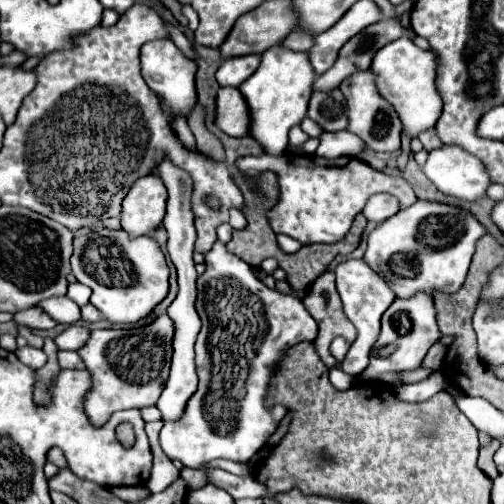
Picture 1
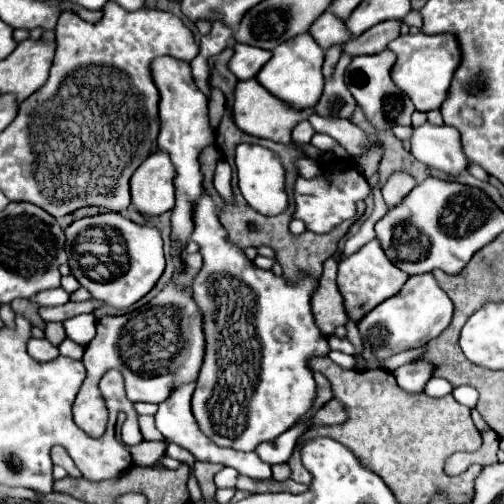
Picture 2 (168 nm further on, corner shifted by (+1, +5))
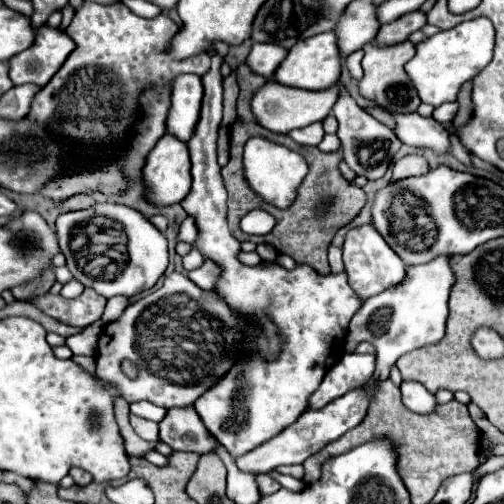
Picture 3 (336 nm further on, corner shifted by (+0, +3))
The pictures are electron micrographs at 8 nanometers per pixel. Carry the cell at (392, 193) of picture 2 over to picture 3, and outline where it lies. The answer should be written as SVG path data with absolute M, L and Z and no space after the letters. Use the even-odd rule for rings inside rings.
M404 156L402 160L398 160L394 164L392 170L392 180L390 182L400 182L404 178L412 178L412 176L422 176L428 172L428 162L422 156Z

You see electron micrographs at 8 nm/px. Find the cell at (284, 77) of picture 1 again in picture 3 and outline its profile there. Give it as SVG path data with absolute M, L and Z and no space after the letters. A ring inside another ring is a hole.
M332 32L326 34L316 34L312 38L296 42L288 56L282 60L282 64L274 72L274 80L278 84L290 86L290 88L300 88L300 90L310 90L310 92L320 92L326 90L326 86L334 86L340 78L340 54L336 48L336 38Z

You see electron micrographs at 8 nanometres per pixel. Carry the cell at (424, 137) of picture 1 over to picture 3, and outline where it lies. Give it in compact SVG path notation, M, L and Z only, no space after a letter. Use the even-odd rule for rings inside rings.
M456 102L442 104L442 106L438 106L438 108L434 110L432 118L434 118L436 122L440 122L440 124L444 124L444 122L452 122L452 118L454 118L456 110L458 110L458 104L456 104Z

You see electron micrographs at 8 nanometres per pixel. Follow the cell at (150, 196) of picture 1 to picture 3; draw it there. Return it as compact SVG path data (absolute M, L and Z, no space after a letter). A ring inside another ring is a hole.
M164 134L146 158L146 166L142 168L142 186L146 190L146 200L154 206L170 206L180 202L190 190L190 156L186 144L170 134Z

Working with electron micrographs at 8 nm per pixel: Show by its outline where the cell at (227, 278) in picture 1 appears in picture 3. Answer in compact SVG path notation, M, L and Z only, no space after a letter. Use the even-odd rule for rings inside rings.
M218 52L212 54L212 66L202 76L204 86L204 102L200 120L196 126L194 136L188 142L190 150L190 162L192 162L192 188L188 196L182 200L182 208L190 218L194 218L198 228L198 240L196 248L202 252L204 258L212 260L220 268L220 276L216 280L214 292L234 310L236 314L242 314L244 318L258 324L260 318L270 318L276 328L278 336L282 338L282 350L274 360L264 360L260 354L250 352L242 354L240 360L234 362L234 366L212 386L208 388L196 402L194 408L200 414L206 428L218 438L218 442L232 454L242 456L256 446L264 444L266 440L280 434L286 426L298 420L298 416L308 408L308 400L312 392L320 386L324 374L328 368L334 366L334 362L344 354L344 342L346 342L346 326L350 318L356 314L356 310L362 306L362 300L354 294L354 290L346 282L346 272L340 274L326 274L320 276L316 270L312 270L306 264L296 264L294 270L284 270L278 264L272 266L246 266L238 260L240 242L230 234L228 222L226 222L226 188L222 184L220 176L220 164L216 160L216 138L218 138L218 126L222 120L222 74L220 74L222 56Z

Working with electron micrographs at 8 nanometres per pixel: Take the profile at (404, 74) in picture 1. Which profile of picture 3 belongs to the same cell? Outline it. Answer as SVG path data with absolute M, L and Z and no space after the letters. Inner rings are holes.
M476 18L462 22L446 32L438 32L420 44L416 44L414 58L404 66L408 78L412 80L418 96L424 104L440 106L444 102L454 102L460 86L472 80L490 60L494 48L494 28L488 18Z

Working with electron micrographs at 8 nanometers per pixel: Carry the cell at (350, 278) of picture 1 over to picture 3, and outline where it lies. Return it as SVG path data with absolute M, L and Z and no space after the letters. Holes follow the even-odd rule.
M372 224L358 226L346 234L344 266L346 266L346 274L348 274L348 284L358 294L360 300L368 300L370 296L376 296L376 294L400 284L406 274L404 262L386 246L384 238L374 230Z

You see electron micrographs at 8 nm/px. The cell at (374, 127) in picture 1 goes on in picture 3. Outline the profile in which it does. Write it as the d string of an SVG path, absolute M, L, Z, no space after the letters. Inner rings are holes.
M408 40L398 46L386 46L386 48L380 48L380 46L374 46L374 42L368 42L364 46L364 60L362 60L364 76L358 82L360 96L364 96L366 100L372 100L376 106L388 110L390 114L416 112L416 108L420 106L420 98L404 72L404 64L412 56L414 56L414 44Z

